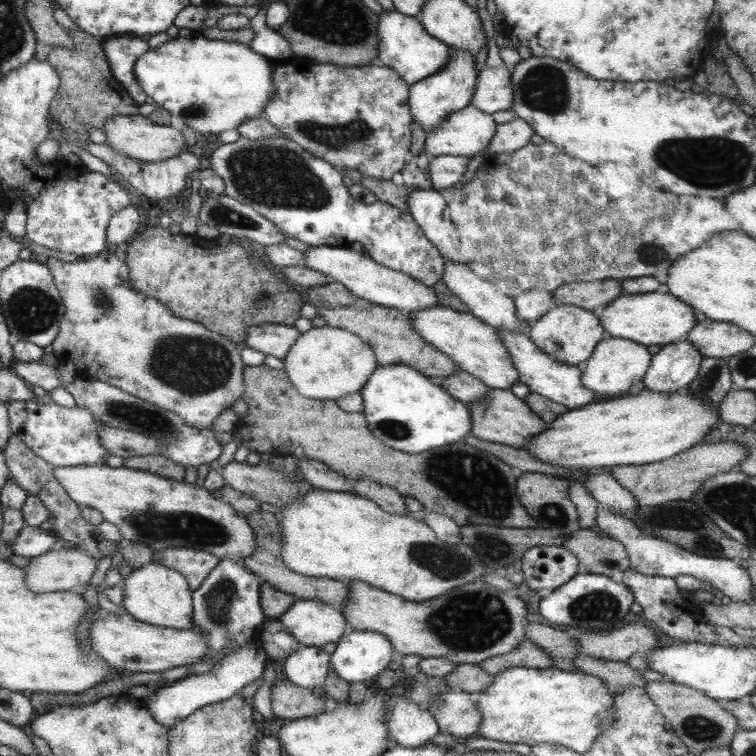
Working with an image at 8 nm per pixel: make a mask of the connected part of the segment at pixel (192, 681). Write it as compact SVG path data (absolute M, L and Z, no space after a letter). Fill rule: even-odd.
M259 634L252 642L247 642L234 652L227 653L221 661L217 662L206 674L187 676L175 682L160 685L153 692L149 692L148 711L152 718L161 723L167 730L173 728L175 723L197 711L199 708L223 702L235 696L245 684L257 680L264 672L264 663L267 657L259 640Z

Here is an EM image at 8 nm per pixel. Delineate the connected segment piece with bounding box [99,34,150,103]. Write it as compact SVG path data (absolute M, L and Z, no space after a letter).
M119 34L119 36L101 39L99 45L104 50L105 59L111 67L111 72L116 75L125 90L128 90L128 93L137 102L143 103L146 94L143 88L139 88L137 82L133 80L131 68L135 64L135 60L150 49L147 43L140 37Z

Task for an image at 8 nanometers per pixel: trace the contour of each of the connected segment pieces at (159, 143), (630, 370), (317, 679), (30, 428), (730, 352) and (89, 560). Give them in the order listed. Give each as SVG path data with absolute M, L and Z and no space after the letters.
M119 115L108 118L101 126L101 130L105 134L105 145L125 155L126 158L133 158L140 162L161 162L182 153L183 146L186 146L185 139L181 135L181 131L173 127L159 126L148 117L142 115Z
M605 335L593 349L592 356L582 364L584 387L592 390L595 396L603 394L609 399L627 394L632 384L642 380L651 360L652 355L640 343Z
M301 646L290 654L283 664L285 678L294 685L303 688L321 687L328 676L327 660L329 656L321 647Z
M13 401L7 403L12 433L19 436L41 459L51 466L103 465L107 451L98 440L98 431L103 423L93 417L89 410L81 407L62 407L50 401L42 404L37 401Z
M706 318L696 322L685 341L692 343L705 357L725 359L744 353L754 345L755 338L741 327Z
M52 548L41 554L39 558L31 558L25 567L27 571L27 585L35 593L54 593L74 591L83 588L97 568L97 560L83 550Z

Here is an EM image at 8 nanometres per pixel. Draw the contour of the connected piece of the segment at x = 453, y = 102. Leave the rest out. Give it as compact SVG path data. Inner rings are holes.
M451 48L449 60L444 68L423 80L408 85L408 106L411 108L412 120L415 120L423 132L431 132L439 122L444 121L451 113L464 109L471 104L475 96L475 70L473 55L467 50Z

